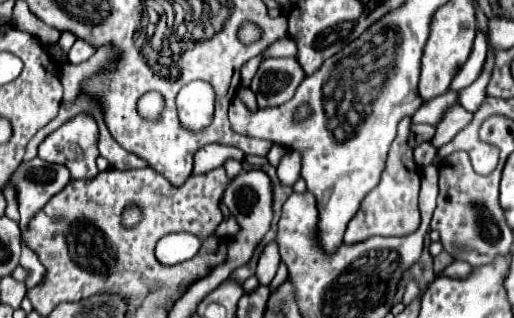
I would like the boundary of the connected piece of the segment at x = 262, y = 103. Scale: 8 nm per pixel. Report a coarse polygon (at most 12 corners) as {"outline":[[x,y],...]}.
{"outline":[[269,57],[251,91],[259,107],[289,101],[305,79],[297,57]]}

